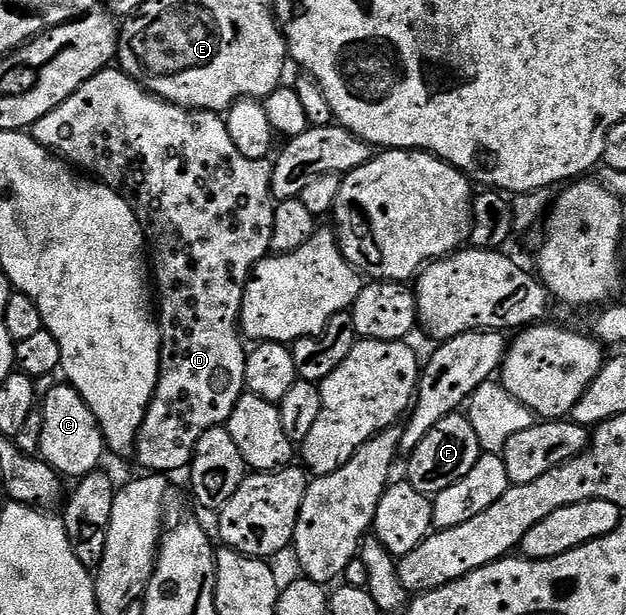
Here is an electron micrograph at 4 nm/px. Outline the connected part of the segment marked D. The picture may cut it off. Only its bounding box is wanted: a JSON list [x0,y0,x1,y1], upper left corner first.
[29,68,277,476]

